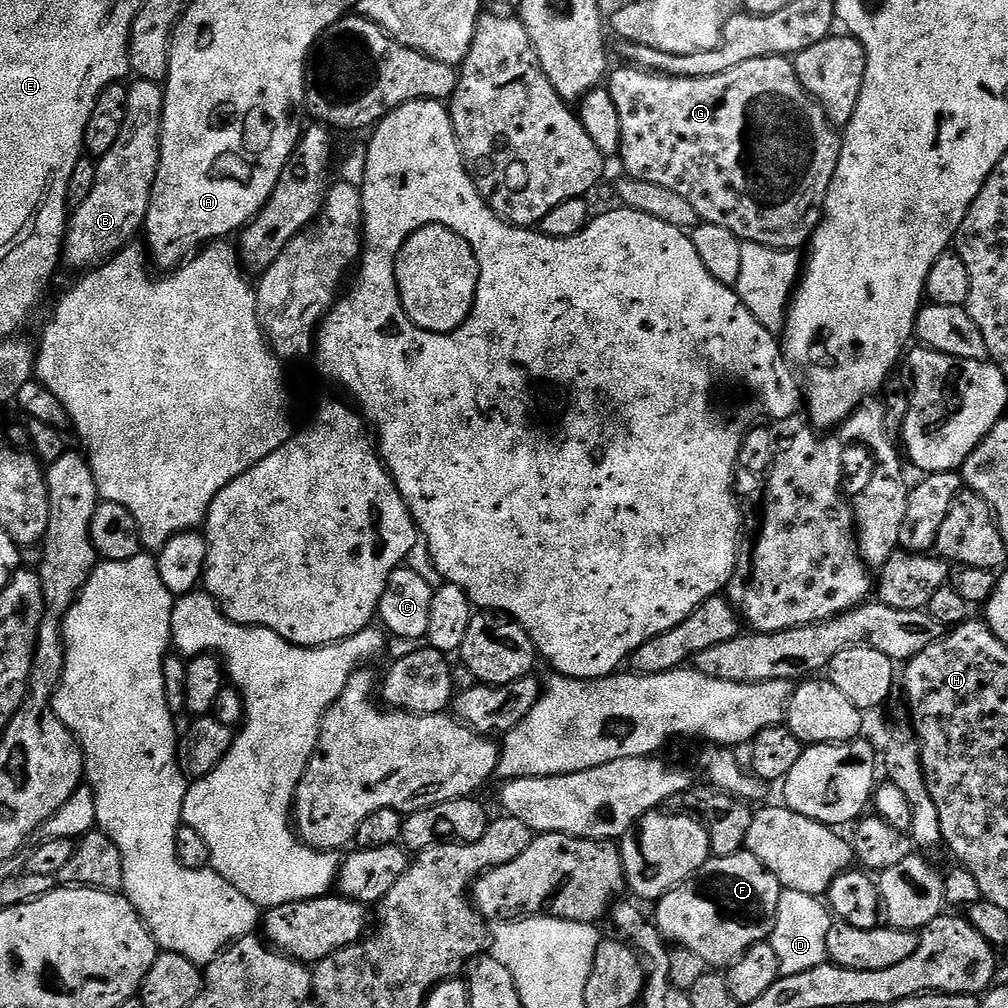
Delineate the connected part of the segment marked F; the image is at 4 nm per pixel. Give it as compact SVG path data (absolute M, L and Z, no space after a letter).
M751 852L717 856L707 860L691 880L655 901L654 923L669 945L694 950L709 969L724 970L750 946L771 937L781 891L774 874Z

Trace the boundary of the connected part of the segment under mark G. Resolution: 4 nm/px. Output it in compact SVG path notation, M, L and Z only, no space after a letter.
M789 57L754 58L742 66L734 66L734 70L726 70L726 74L714 74L714 78L674 78L661 76L658 72L650 72L647 68L624 67L628 68L616 70L614 68L609 73L606 87L614 101L614 106L617 107L618 118L621 119L622 146L618 160L619 163L624 163L624 172L629 177L642 182L656 183L675 194L684 196L685 200L694 206L703 223L722 226L725 230L730 230L730 234L737 236L741 242L749 240L771 248L800 250L811 241L813 234L816 233L816 227L820 225L820 219L824 217L824 203L828 197L830 182L834 178L834 170L838 170L842 136L828 121L819 102L809 96L802 82L798 82L796 65Z

